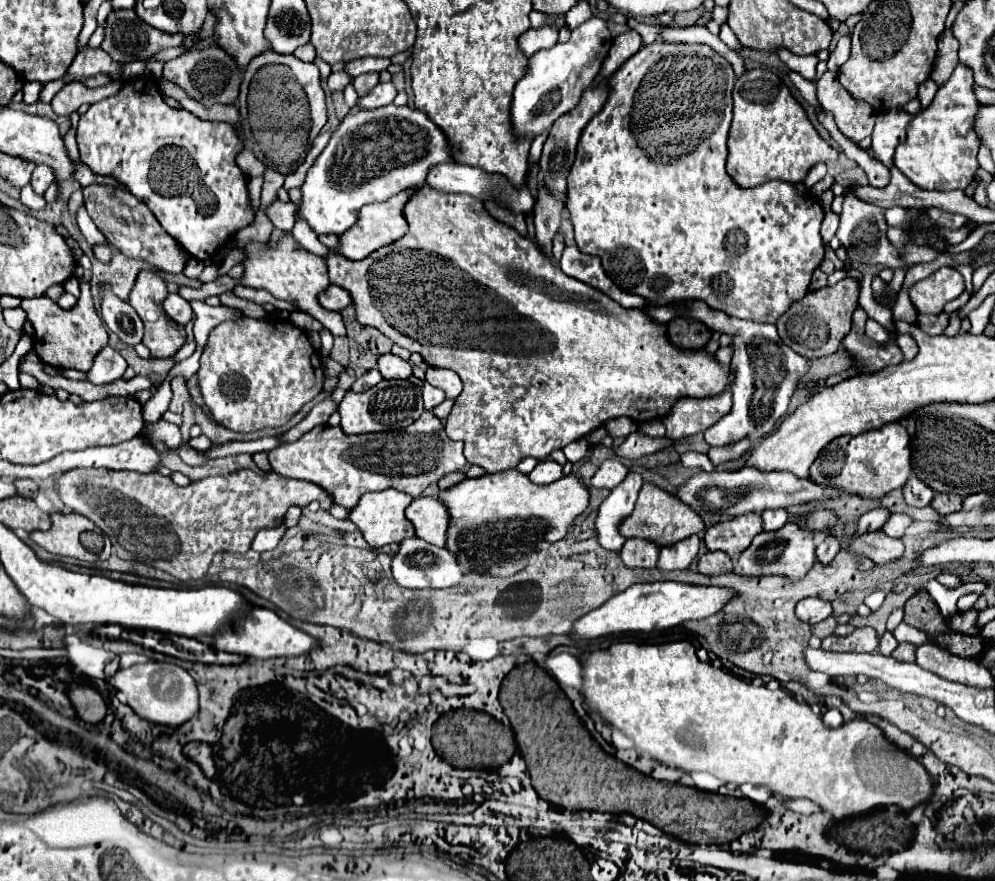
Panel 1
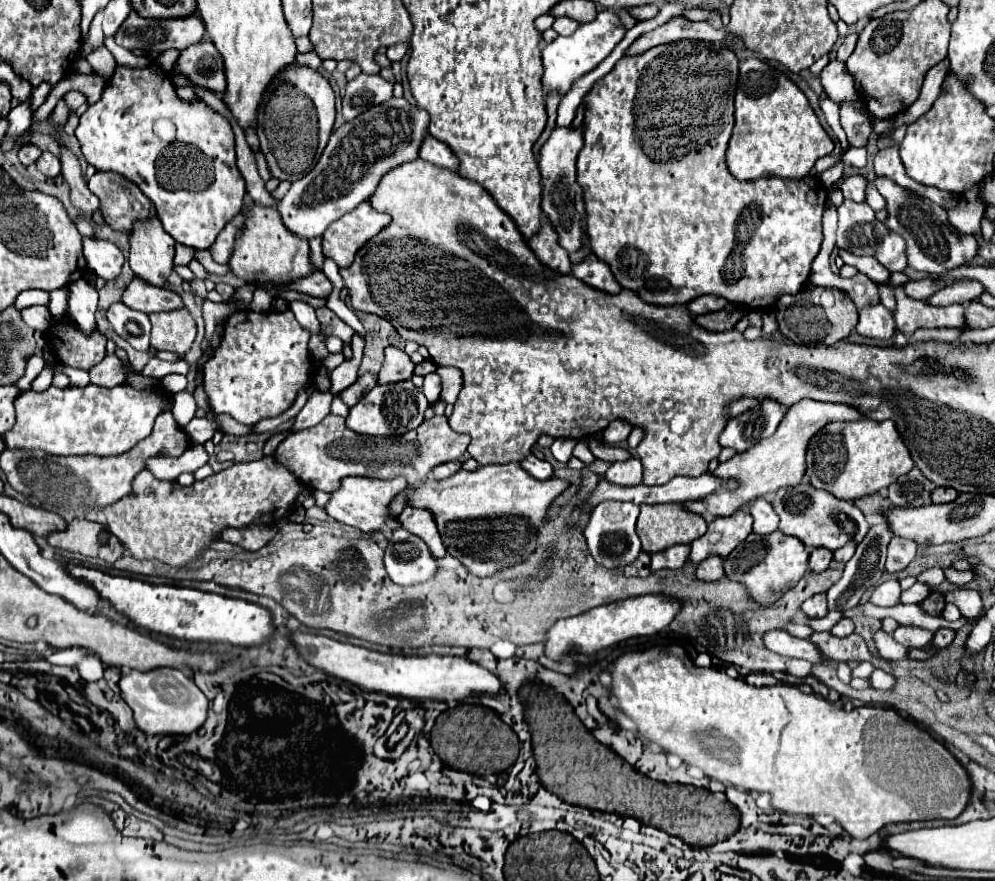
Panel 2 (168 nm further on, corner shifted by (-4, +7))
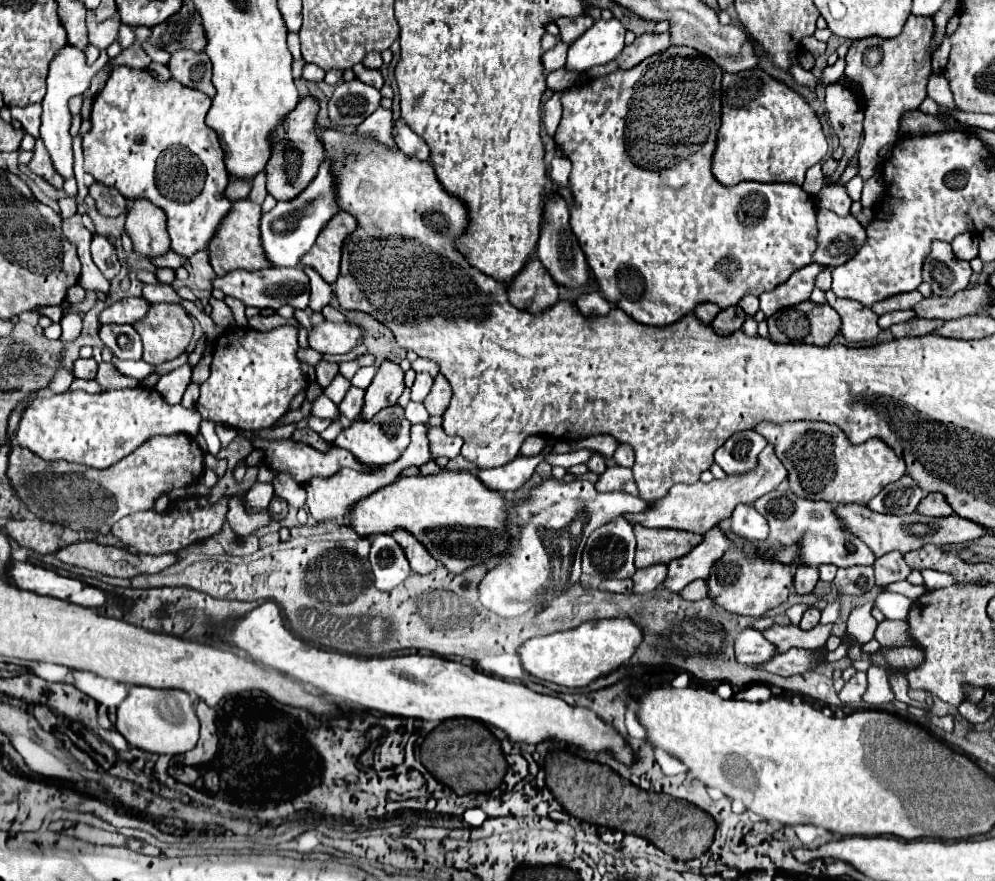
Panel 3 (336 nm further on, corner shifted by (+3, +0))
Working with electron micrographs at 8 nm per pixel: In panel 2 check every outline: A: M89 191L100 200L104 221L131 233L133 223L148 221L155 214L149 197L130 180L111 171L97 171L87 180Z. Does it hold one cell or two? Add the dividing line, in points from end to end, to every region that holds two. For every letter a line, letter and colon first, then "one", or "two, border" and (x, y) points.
A: one

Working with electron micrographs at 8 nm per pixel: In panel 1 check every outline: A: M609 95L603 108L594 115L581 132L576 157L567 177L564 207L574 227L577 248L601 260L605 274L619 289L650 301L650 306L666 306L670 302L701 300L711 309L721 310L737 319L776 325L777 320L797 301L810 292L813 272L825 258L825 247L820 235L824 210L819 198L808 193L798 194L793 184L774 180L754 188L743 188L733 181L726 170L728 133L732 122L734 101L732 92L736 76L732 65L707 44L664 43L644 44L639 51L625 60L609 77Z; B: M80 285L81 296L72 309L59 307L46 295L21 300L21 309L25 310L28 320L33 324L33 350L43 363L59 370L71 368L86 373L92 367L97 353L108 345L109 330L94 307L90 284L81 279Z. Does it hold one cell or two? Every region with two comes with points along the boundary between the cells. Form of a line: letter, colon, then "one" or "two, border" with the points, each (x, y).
A: one
B: one

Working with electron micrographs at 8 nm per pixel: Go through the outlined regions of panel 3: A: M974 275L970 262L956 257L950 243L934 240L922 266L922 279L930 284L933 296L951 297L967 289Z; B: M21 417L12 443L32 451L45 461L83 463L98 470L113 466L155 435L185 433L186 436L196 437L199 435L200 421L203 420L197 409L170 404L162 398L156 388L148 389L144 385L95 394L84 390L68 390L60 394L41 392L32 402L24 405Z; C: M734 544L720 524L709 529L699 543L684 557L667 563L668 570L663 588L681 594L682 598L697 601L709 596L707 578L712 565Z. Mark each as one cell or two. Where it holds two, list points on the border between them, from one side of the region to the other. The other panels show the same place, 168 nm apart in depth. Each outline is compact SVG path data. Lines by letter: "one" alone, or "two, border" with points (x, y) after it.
A: one
B: one
C: two, border (706, 580), (704, 578), (692, 580), (680, 593)

